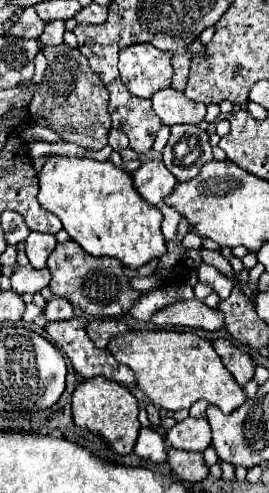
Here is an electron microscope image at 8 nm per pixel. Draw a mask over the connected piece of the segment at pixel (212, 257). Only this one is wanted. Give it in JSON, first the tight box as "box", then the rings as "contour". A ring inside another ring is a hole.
{"box":[201,247,235,278],"contour":[[[204,247],[201,248],[201,258],[204,263],[215,266],[228,278],[235,278],[235,274],[233,273],[231,266],[229,266],[229,261],[225,259],[218,251],[208,250]]]}

